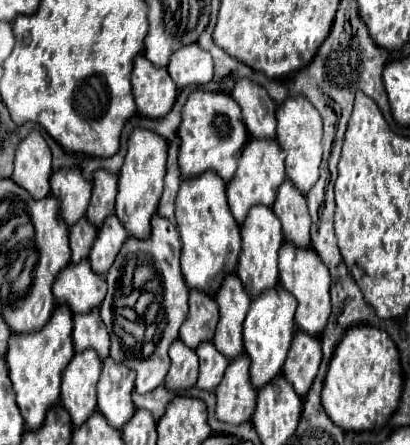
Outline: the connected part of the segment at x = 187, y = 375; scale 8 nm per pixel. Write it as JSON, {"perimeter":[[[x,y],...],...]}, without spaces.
{"perimeter":[[[177,339],[169,347],[169,357],[171,357],[171,369],[165,375],[165,387],[167,389],[193,387],[199,375],[199,363],[195,351]]]}

